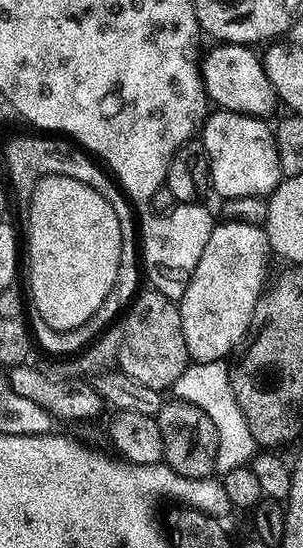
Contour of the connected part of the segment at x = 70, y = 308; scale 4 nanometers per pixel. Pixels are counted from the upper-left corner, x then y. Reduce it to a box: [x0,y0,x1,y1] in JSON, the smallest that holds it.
[23,174,121,330]

